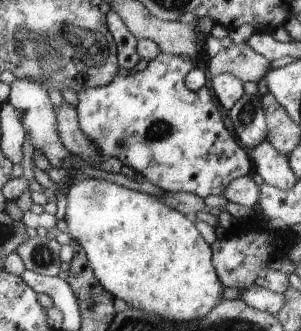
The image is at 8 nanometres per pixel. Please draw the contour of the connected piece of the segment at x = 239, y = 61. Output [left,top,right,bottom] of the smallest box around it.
[208,42,270,82]

